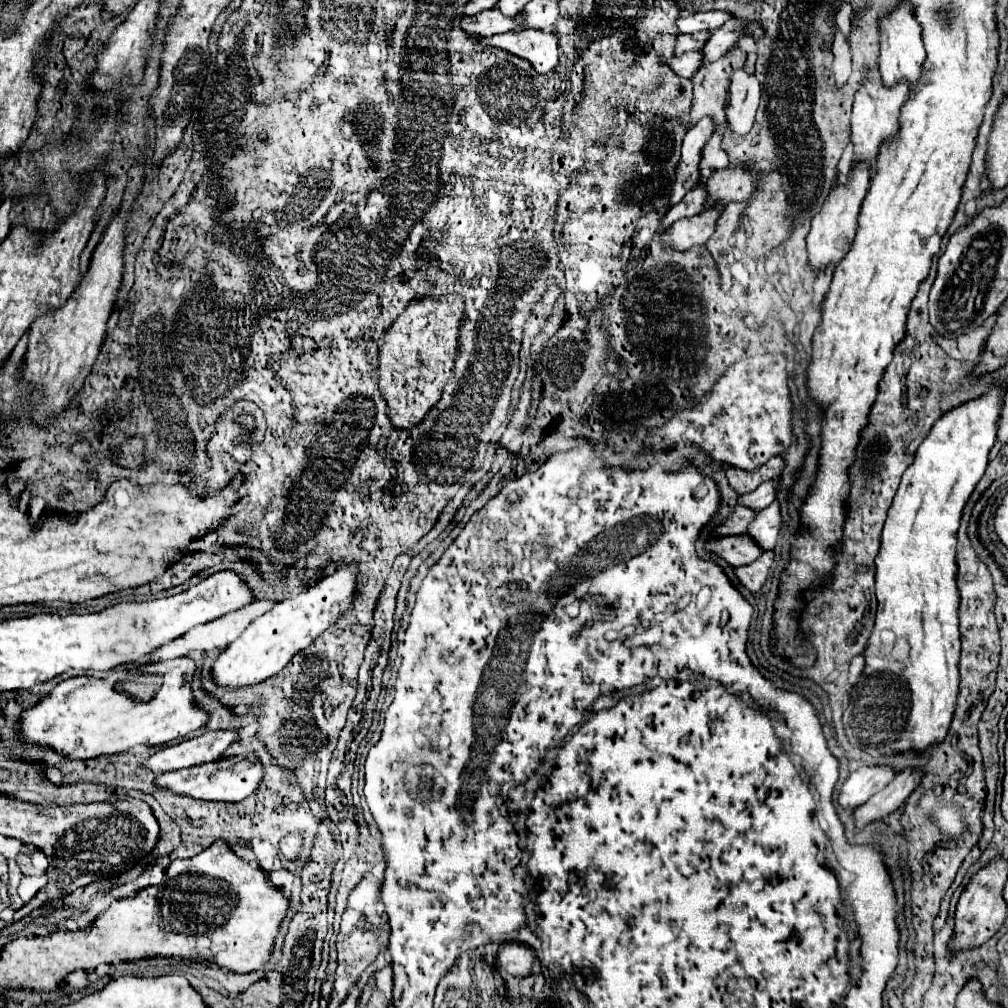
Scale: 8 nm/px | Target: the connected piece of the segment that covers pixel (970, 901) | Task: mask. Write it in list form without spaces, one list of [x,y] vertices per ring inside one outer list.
[[[995,857],[985,869],[981,869],[965,887],[961,893],[961,899],[957,903],[955,911],[955,929],[953,939],[949,941],[949,951],[971,951],[981,947],[985,941],[989,941],[1003,925],[1007,917],[1007,905],[1003,901],[1003,885],[1007,881],[1007,861],[1001,857]]]

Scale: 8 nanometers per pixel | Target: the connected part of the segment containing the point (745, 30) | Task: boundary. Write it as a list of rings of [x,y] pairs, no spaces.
[[[727,19],[717,31],[711,33],[707,43],[703,45],[703,49],[701,49],[703,63],[721,59],[727,53],[727,49],[733,47],[743,35],[759,39],[759,37],[763,37],[763,29],[759,29],[759,25],[743,25],[743,21]]]

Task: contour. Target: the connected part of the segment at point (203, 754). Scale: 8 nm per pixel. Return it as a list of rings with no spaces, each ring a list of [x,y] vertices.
[[[237,729],[235,731],[207,731],[199,737],[159,749],[151,757],[147,757],[141,765],[143,769],[161,775],[175,769],[187,769],[193,765],[217,761],[221,753],[235,741],[235,737],[237,737]]]

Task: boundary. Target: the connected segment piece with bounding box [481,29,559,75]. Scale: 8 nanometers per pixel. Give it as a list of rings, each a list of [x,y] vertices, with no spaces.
[[[529,29],[507,31],[507,33],[501,33],[499,37],[483,39],[481,47],[497,47],[509,55],[525,59],[541,75],[549,73],[559,61],[557,35],[553,31],[547,31],[547,33],[531,33]]]

